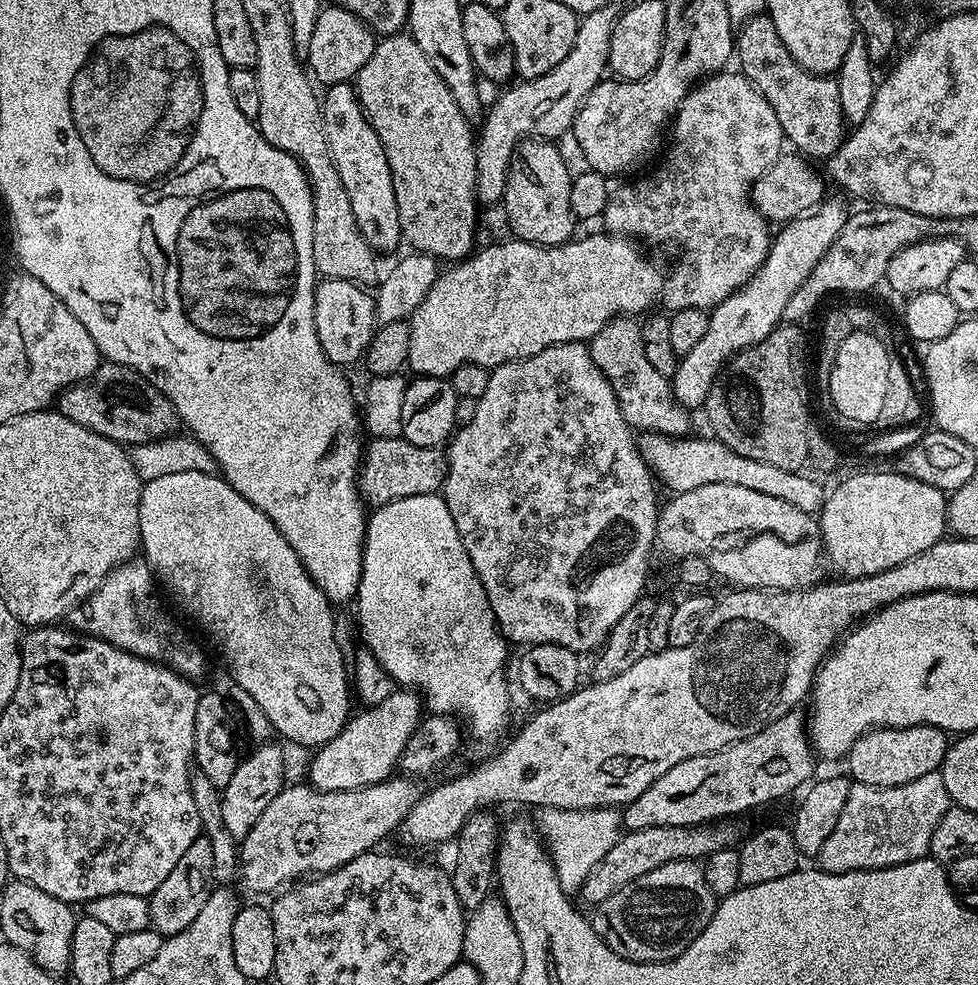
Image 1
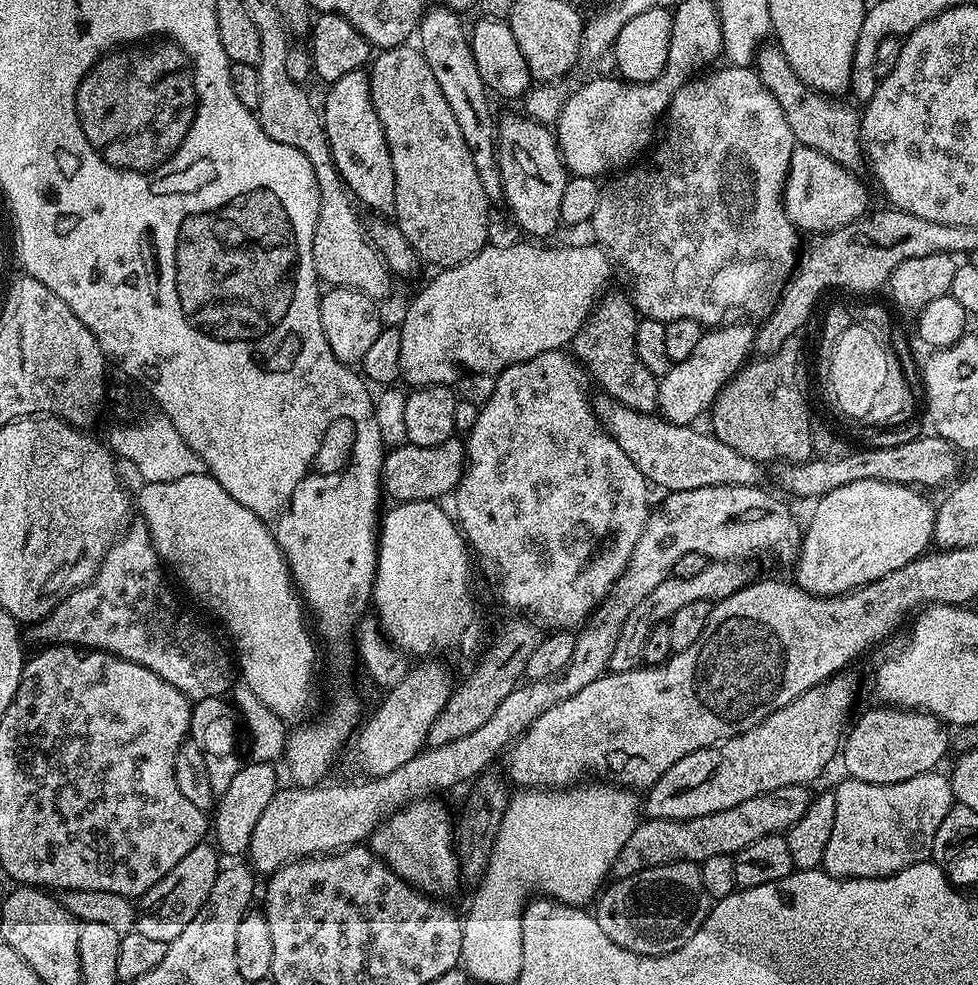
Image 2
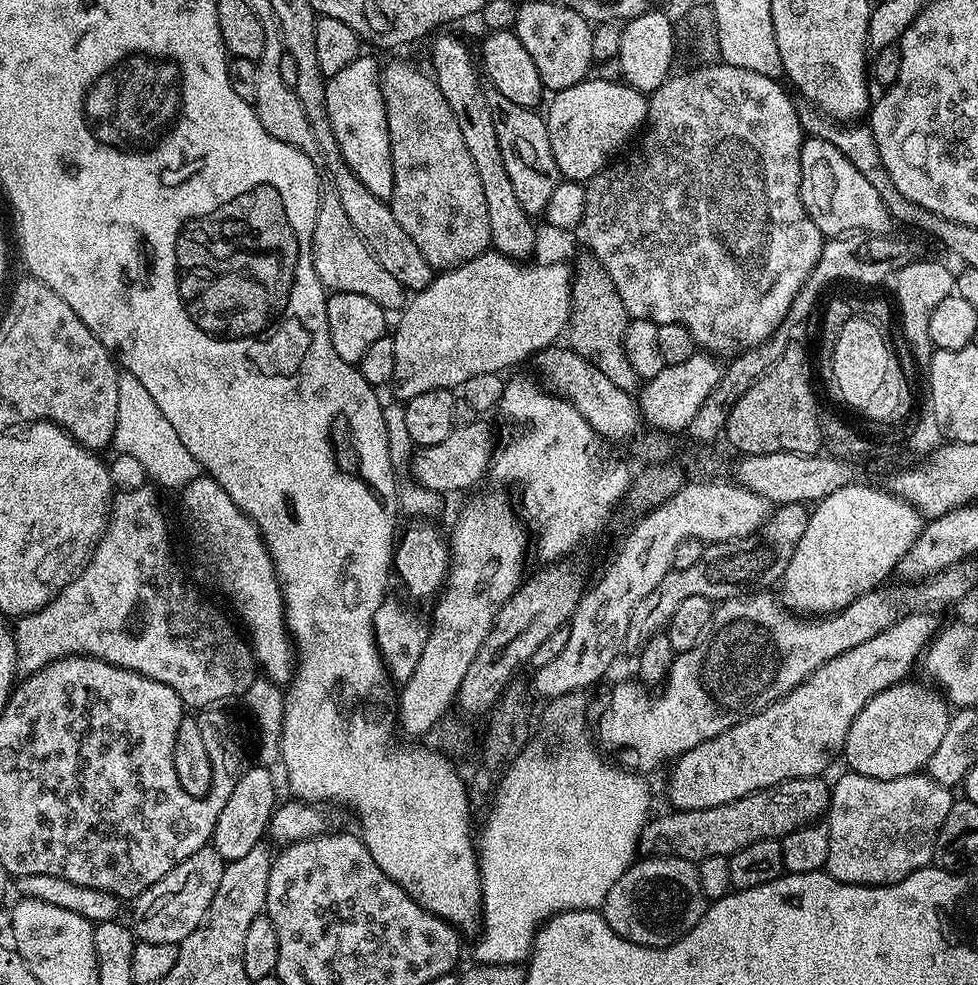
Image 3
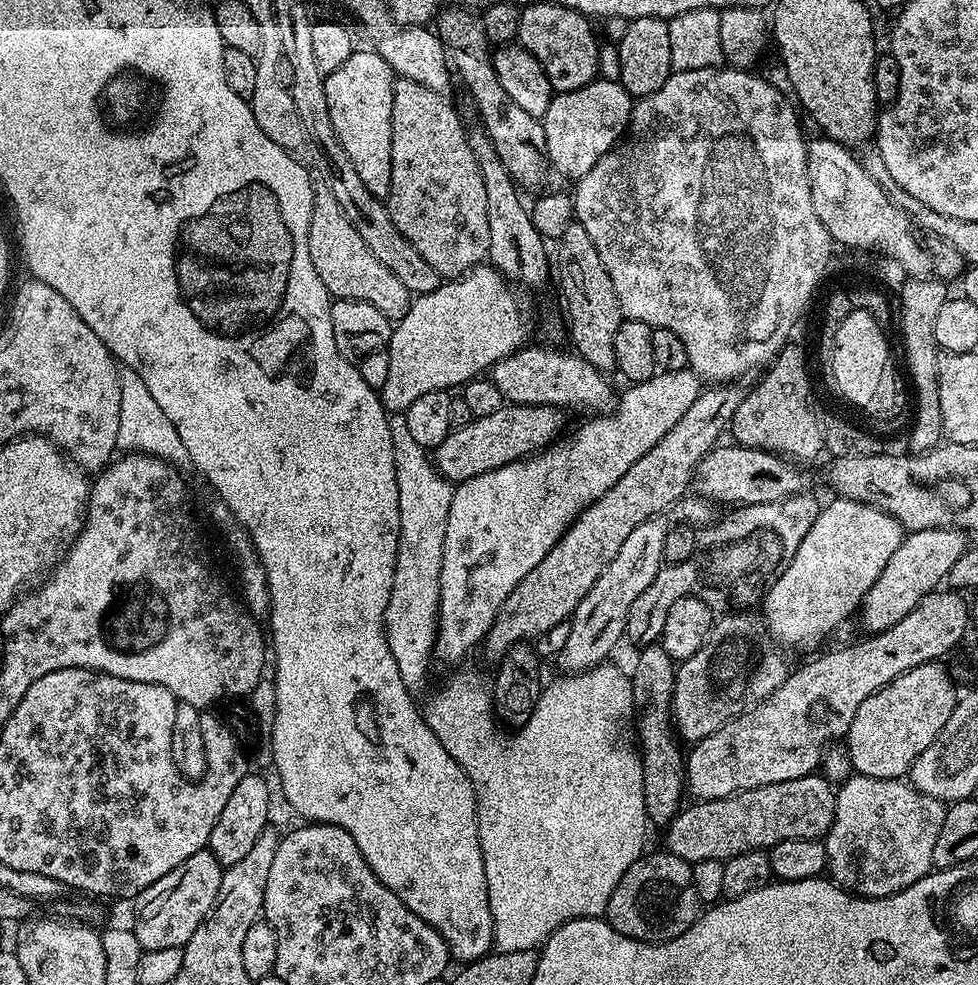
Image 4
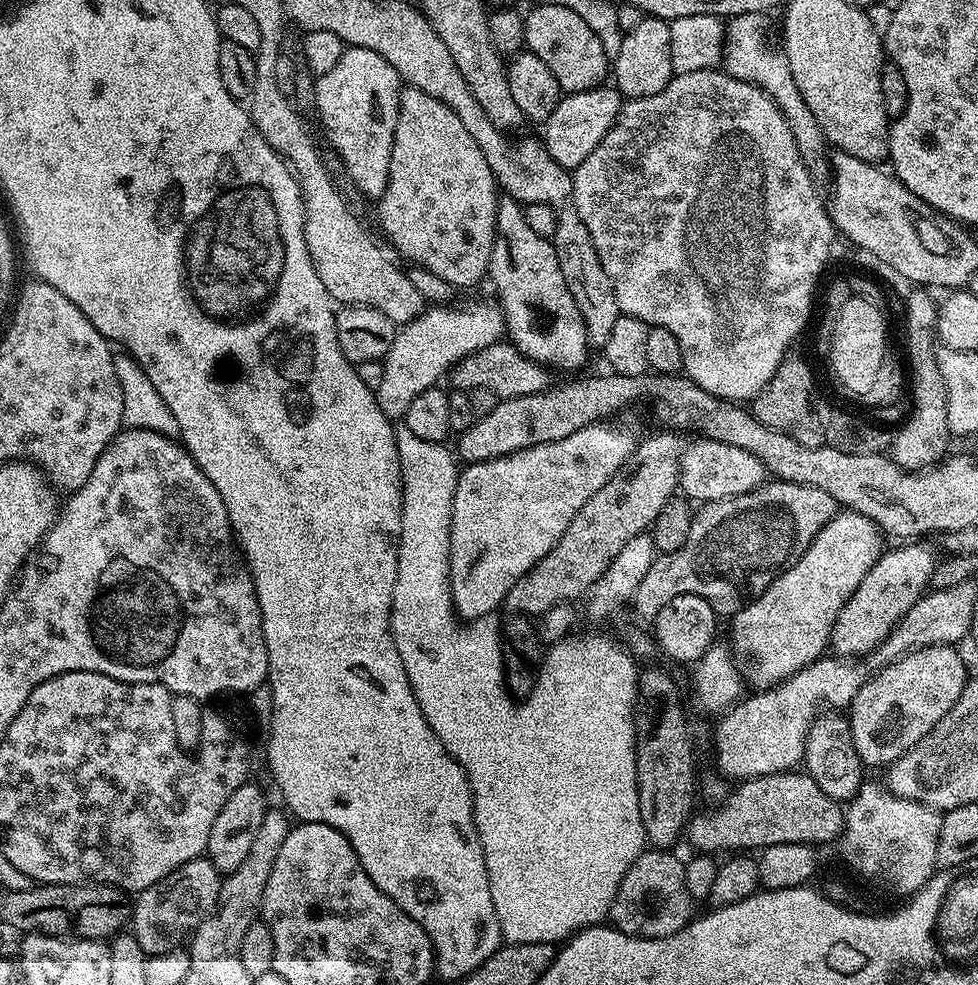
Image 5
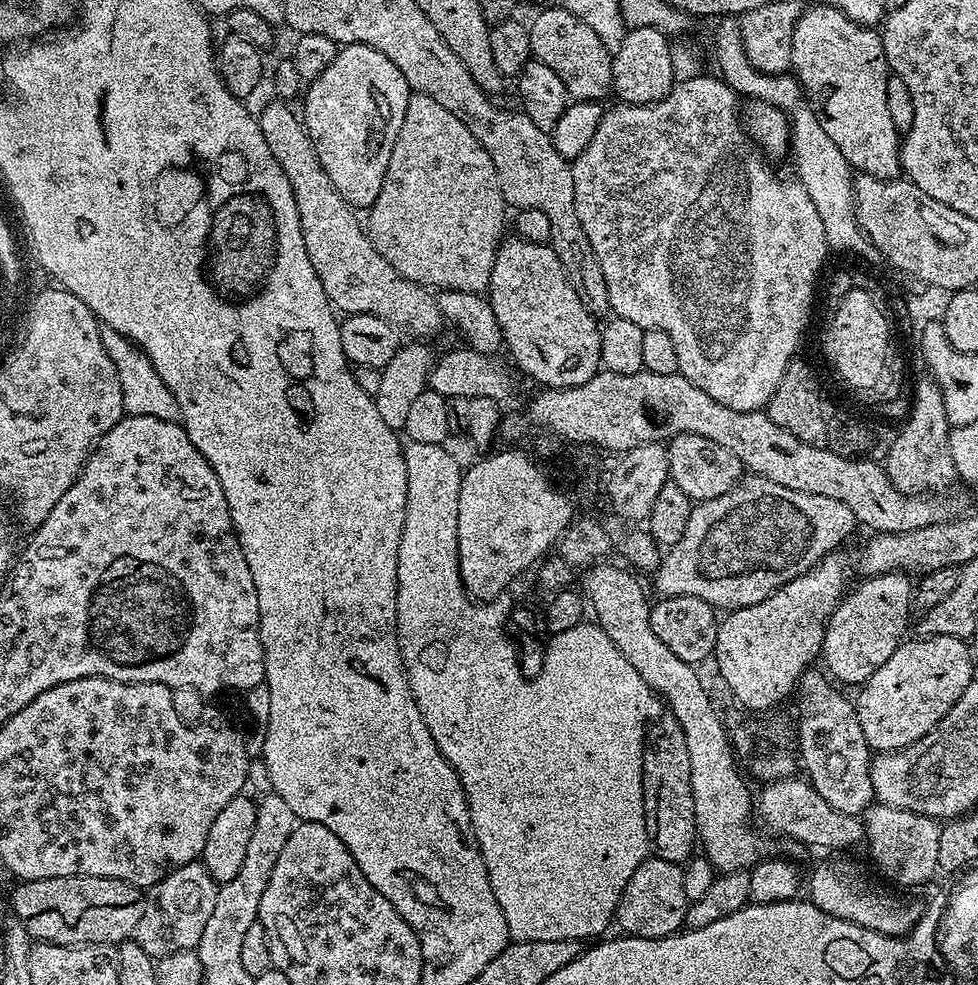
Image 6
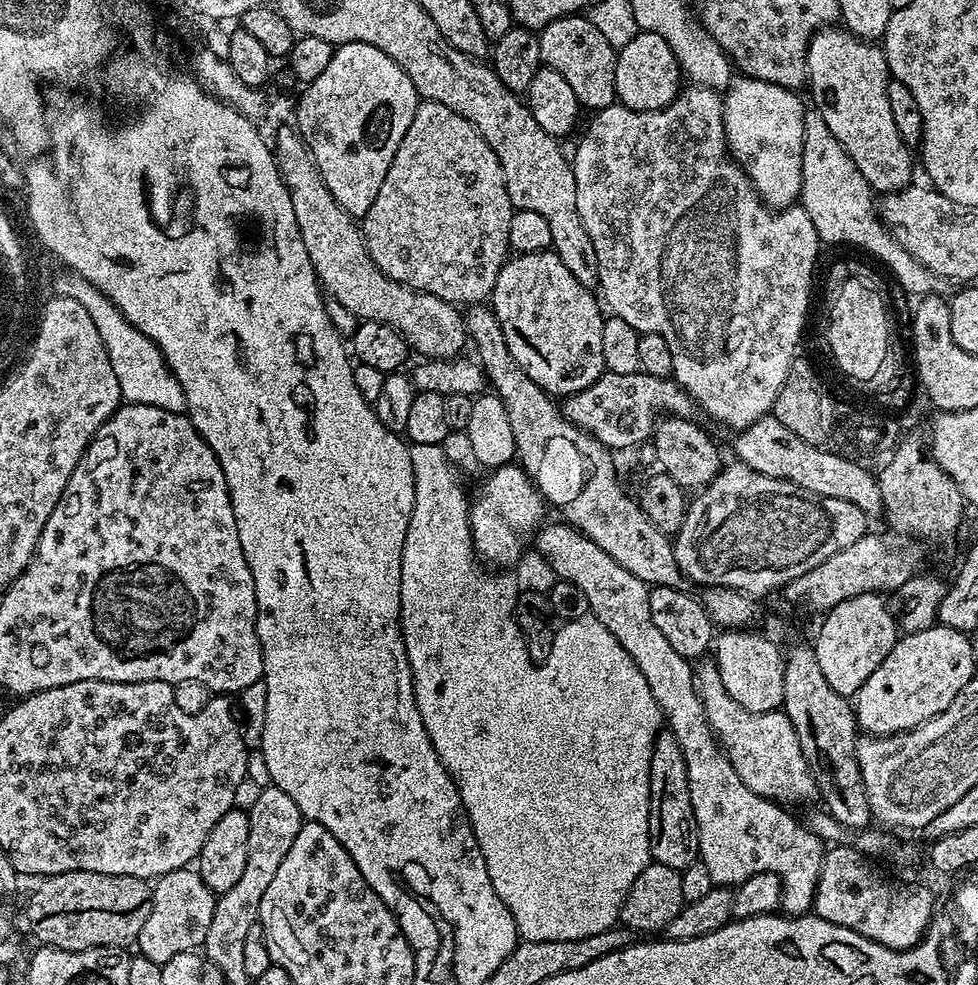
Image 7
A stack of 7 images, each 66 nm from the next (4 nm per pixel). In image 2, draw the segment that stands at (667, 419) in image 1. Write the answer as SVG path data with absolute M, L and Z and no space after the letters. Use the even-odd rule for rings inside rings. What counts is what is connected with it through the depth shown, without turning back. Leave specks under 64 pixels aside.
M601 295L592 309L587 322L578 330L570 348L577 360L586 369L593 381L601 384L603 391L630 410L655 413L658 408L658 390L660 382L657 376L650 374L646 366L638 360L638 350L634 346L634 334L638 323L638 313L631 299L624 296Z

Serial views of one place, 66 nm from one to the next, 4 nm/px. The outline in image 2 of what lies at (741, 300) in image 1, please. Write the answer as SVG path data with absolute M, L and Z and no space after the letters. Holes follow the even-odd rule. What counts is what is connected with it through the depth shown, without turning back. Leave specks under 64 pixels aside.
M727 324L705 331L698 347L688 357L682 358L682 362L673 364L665 376L659 377L658 412L665 420L687 425L696 422L703 412L705 415L711 409L724 385L744 367L753 351L754 328L748 324Z

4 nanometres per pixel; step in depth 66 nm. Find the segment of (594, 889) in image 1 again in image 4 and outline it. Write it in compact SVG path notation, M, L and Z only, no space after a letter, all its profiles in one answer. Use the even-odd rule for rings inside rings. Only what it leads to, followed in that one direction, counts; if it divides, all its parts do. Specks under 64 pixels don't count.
M812 773L787 782L776 782L769 786L755 787L754 790L735 792L727 798L702 800L690 804L666 826L665 832L668 833L665 834L664 840L668 843L665 844L667 851L689 862L706 858L725 861L738 854L771 849L782 841L823 839L833 822L836 793L831 781L825 779L822 774Z

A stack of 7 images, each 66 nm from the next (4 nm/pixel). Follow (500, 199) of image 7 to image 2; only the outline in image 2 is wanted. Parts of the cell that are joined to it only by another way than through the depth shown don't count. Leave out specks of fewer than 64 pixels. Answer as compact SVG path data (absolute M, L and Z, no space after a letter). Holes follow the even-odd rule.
M411 43L399 44L397 48L385 48L377 51L370 64L368 81L370 82L370 94L374 102L374 110L378 114L378 122L384 127L386 146L390 150L390 158L394 166L394 182L396 183L394 186L395 224L402 230L402 234L408 239L412 249L416 251L417 257L421 261L429 260L430 263L436 264L437 269L453 268L462 262L466 262L466 258L474 258L474 254L482 251L490 240L490 237L488 237L488 207L490 207L490 201L482 186L482 181L478 179L478 170L474 170L472 151L470 146L466 146L466 138L462 138L458 118L454 118L454 113L451 112L450 106L446 103L446 94L442 94L442 86L438 86L430 66L426 63L426 58L420 53L419 47L413 46Z

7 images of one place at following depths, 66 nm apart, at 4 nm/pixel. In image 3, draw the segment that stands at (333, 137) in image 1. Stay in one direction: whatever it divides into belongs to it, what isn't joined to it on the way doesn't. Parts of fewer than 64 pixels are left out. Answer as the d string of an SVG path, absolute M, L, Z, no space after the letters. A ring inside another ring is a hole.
M367 54L357 56L346 70L338 70L338 74L327 77L326 80L326 110L334 130L334 138L342 150L342 158L350 166L350 170L364 183L366 190L374 194L379 200L391 201L394 190L394 166L390 154L390 130L386 122L386 106L384 95L380 89L381 65L375 64Z

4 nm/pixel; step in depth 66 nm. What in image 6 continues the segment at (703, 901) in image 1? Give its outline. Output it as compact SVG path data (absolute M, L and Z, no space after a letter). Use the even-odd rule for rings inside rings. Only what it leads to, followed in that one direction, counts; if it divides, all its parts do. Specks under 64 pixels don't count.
M649 858L641 862L638 870L634 870L630 882L626 882L626 890L622 890L616 907L614 924L620 927L621 933L657 940L684 928L689 903L682 883L681 865Z

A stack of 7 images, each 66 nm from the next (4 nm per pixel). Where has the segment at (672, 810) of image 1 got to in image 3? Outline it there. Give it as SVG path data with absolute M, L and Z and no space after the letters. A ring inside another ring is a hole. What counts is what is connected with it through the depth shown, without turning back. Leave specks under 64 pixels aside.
M925 610L894 622L882 634L818 666L810 678L766 710L676 757L668 776L669 805L677 812L722 806L790 779L826 773L832 759L843 753L846 734L862 706L882 690L901 683L915 664L917 667L938 631L936 616L935 611Z

